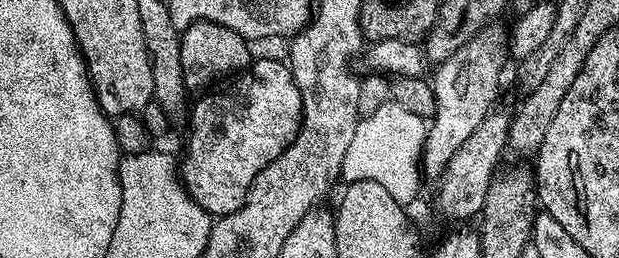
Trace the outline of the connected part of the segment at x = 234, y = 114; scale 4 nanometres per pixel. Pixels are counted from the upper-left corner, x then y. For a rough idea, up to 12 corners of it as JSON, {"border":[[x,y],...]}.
{"border":[[254,58],[187,115],[179,163],[213,217],[301,128],[282,60]]}

